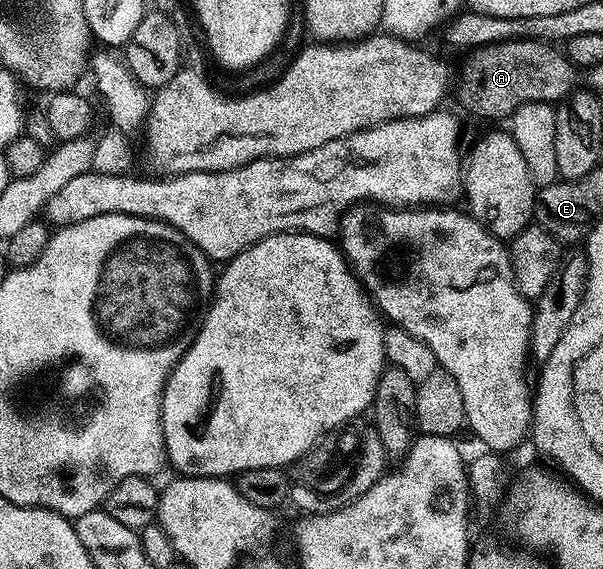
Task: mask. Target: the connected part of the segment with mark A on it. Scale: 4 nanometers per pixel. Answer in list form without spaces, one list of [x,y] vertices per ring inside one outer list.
[[[519,38],[481,49],[462,80],[463,106],[486,120],[505,121],[528,102],[565,101],[579,87],[580,72],[554,48],[550,42]]]

